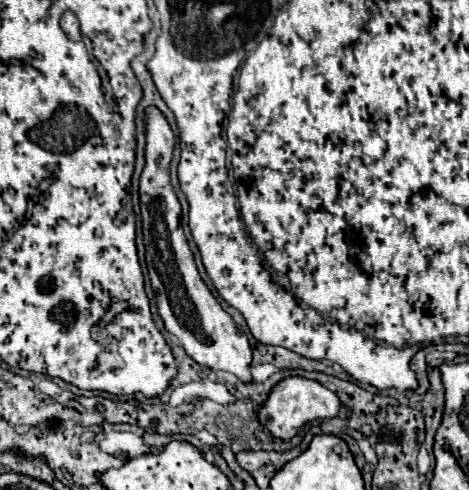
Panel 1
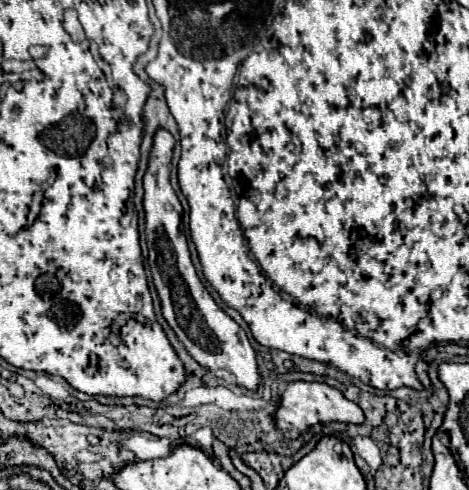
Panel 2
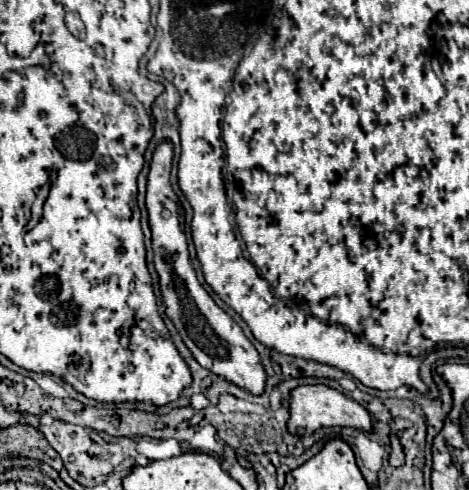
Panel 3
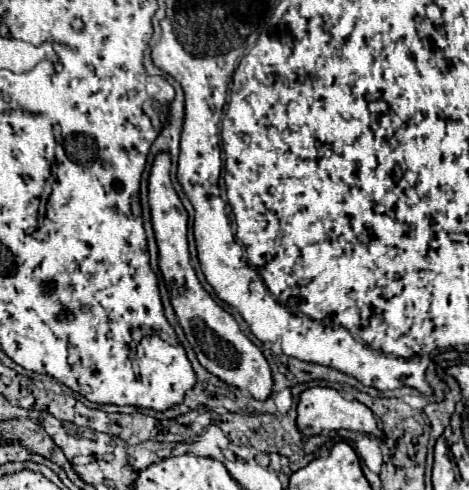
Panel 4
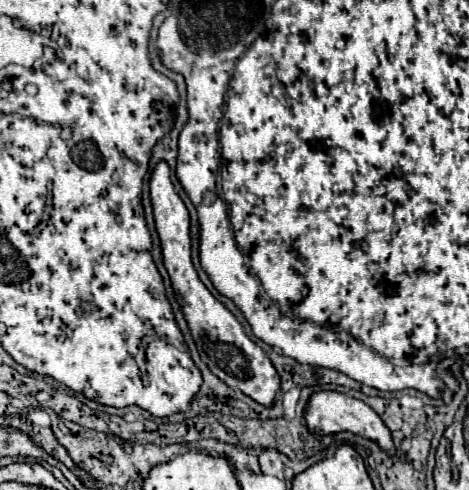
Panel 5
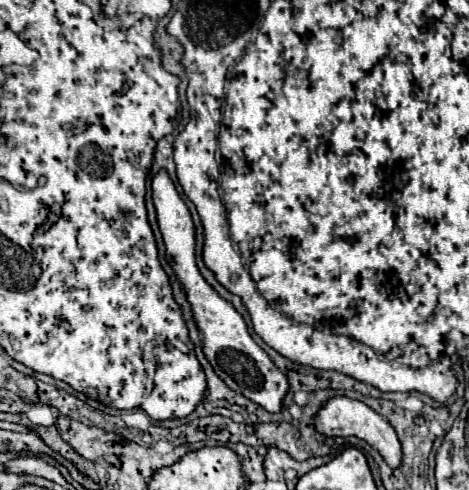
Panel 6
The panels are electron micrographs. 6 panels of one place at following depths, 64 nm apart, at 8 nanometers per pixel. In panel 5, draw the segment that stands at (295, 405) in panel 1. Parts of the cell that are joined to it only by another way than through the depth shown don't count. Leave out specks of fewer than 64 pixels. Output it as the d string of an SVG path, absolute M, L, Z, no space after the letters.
M320 390L320 392L312 392L308 398L308 404L304 408L304 420L306 420L306 428L312 434L336 434L336 432L352 432L370 440L376 440L380 444L380 448L384 448L388 454L394 454L394 444L392 444L392 436L390 430L384 426L384 422L380 420L380 416L362 400L356 398L346 398L340 392L332 392L332 390Z

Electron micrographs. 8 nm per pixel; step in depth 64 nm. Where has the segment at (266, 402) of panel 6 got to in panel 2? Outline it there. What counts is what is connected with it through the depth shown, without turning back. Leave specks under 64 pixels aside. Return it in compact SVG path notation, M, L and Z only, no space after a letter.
M158 128L152 138L148 170L144 174L144 212L146 212L146 242L148 242L148 264L154 278L154 286L162 304L162 316L174 330L178 340L184 344L188 354L208 370L230 370L238 384L256 390L258 368L256 352L250 346L246 332L214 302L210 292L200 282L196 268L190 258L188 242L180 230L182 206L170 184L170 160L174 150L174 138L168 130Z

